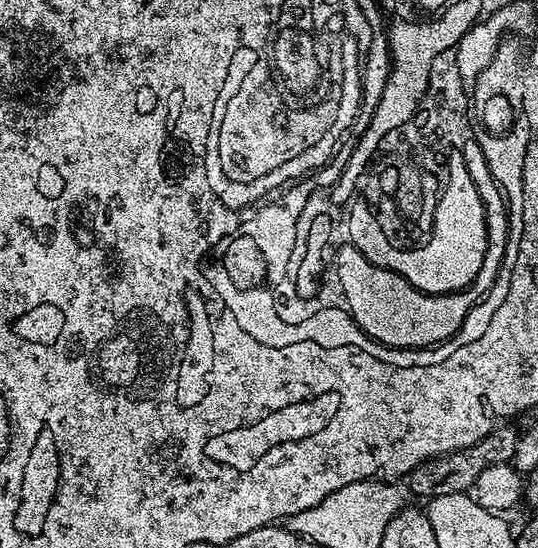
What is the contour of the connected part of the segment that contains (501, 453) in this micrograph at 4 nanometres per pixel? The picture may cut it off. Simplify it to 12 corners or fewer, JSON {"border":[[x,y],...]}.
{"border":[[499,425],[477,445],[405,476],[415,495],[470,492],[481,473],[515,458],[520,432]]}

